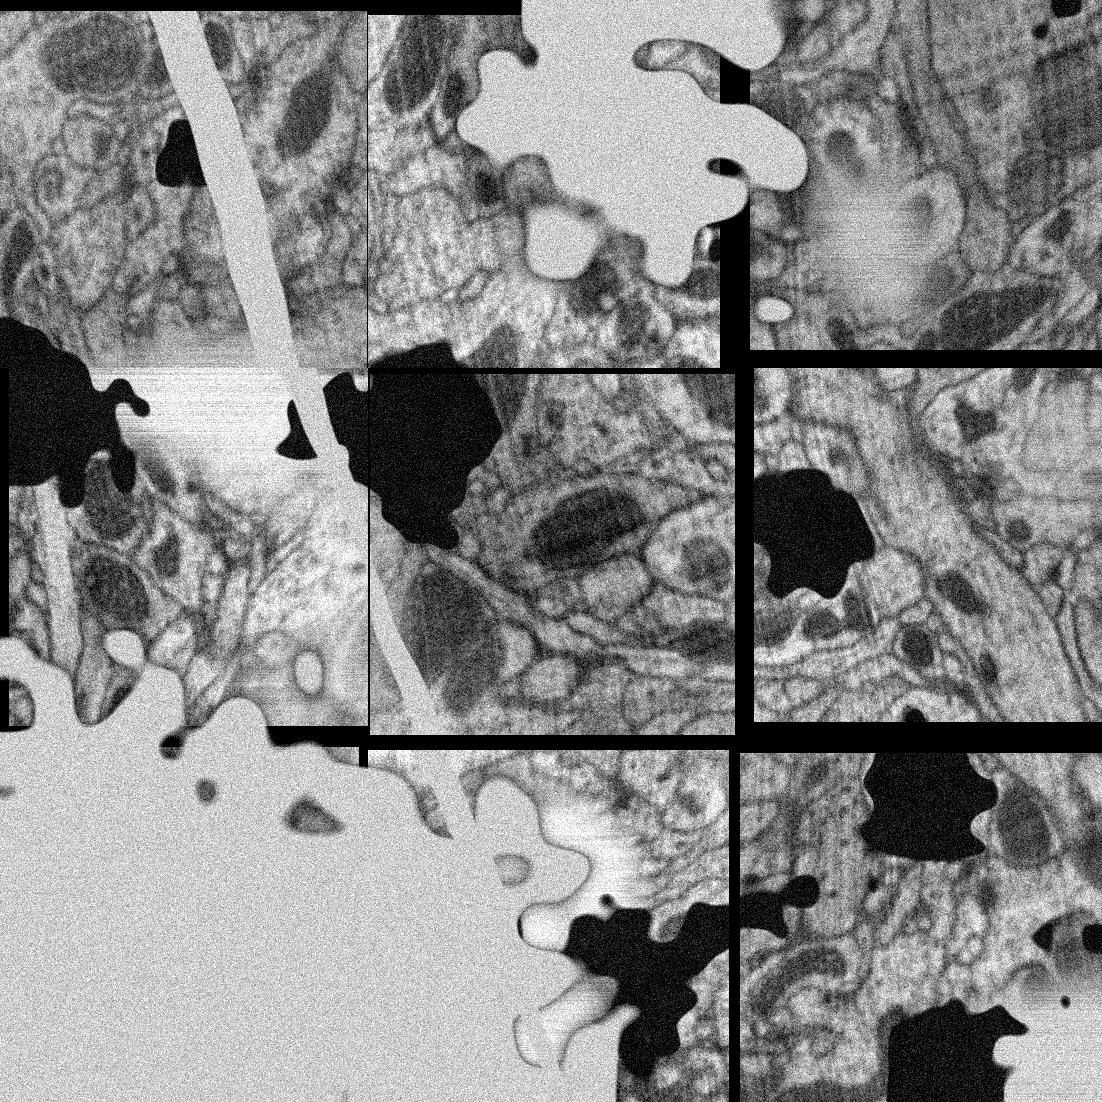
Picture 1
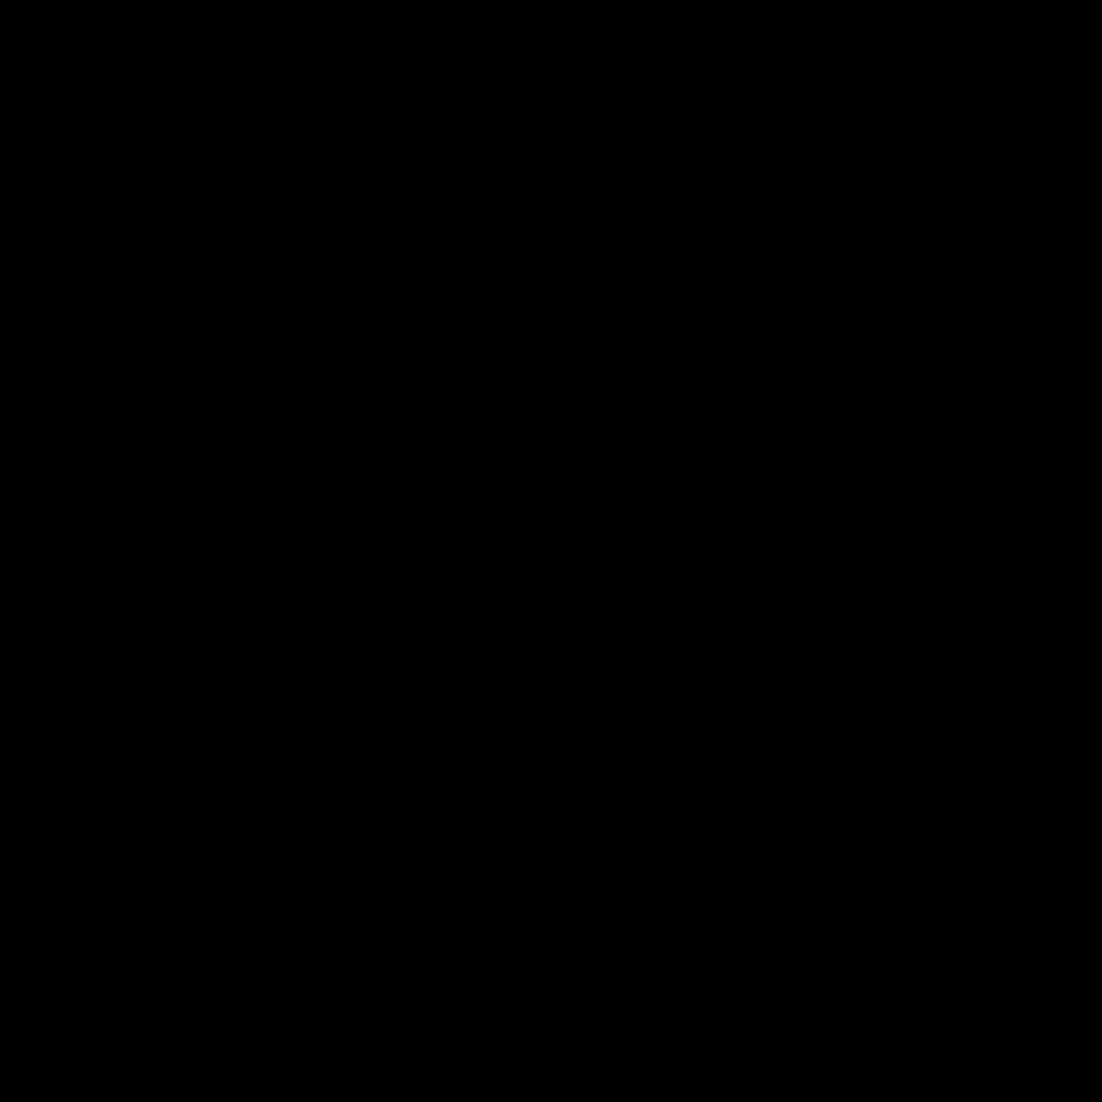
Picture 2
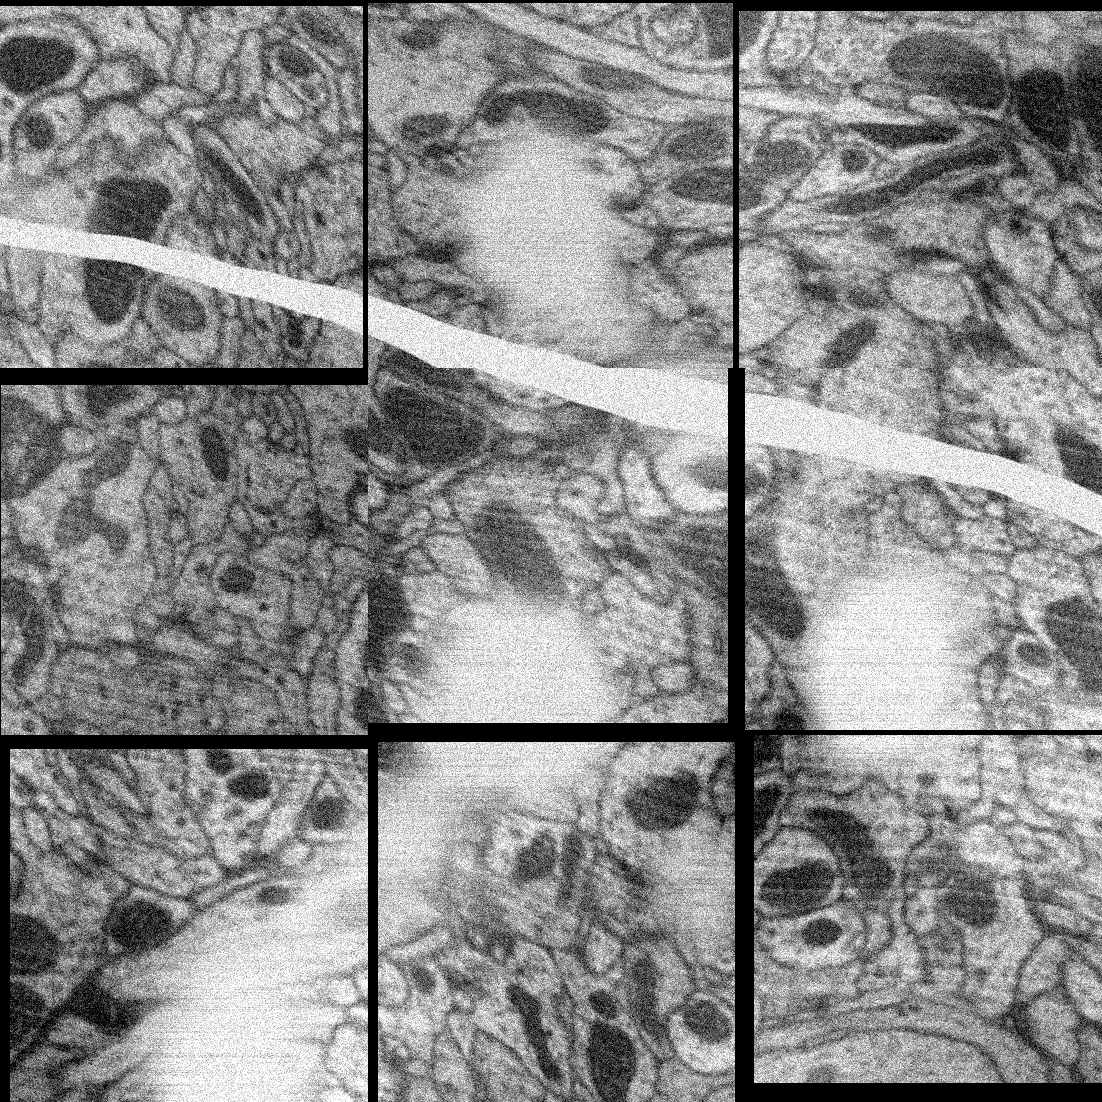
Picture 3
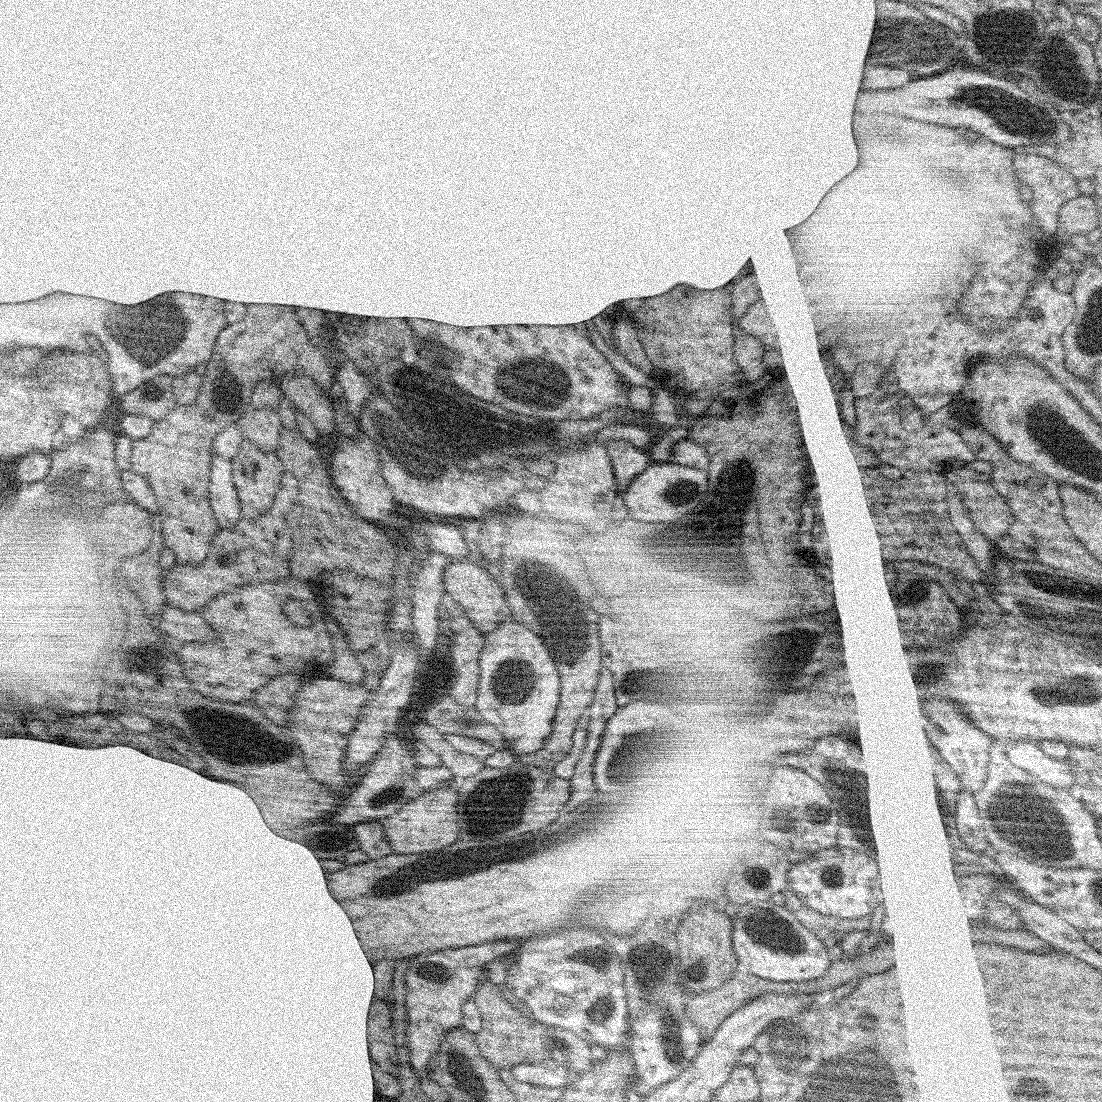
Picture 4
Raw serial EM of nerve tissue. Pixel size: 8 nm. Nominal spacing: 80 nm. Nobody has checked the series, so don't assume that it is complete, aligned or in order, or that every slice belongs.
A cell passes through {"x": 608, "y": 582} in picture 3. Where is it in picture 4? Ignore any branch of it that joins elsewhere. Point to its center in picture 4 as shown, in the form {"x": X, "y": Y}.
{"x": 631, "y": 636}

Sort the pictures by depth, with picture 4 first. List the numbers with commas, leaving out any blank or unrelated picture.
4, 1, 3

